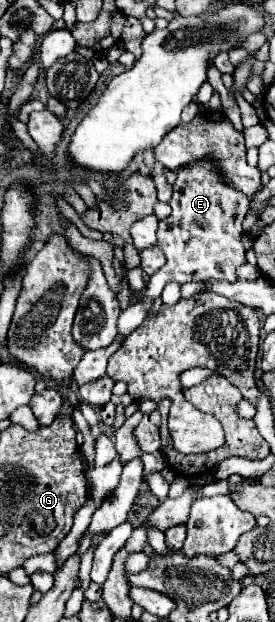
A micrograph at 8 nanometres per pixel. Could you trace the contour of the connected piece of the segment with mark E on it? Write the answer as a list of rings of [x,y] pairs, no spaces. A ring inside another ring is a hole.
[[[211,156],[195,160],[177,170],[177,180],[173,184],[173,196],[169,204],[173,212],[169,218],[159,222],[157,230],[157,244],[163,250],[167,264],[151,276],[147,288],[141,292],[141,302],[121,312],[119,334],[123,336],[129,336],[129,332],[133,332],[143,322],[167,282],[185,284],[207,278],[235,282],[235,268],[245,262],[245,250],[241,244],[241,222],[247,214],[251,198],[227,184],[223,172],[217,168]]]

